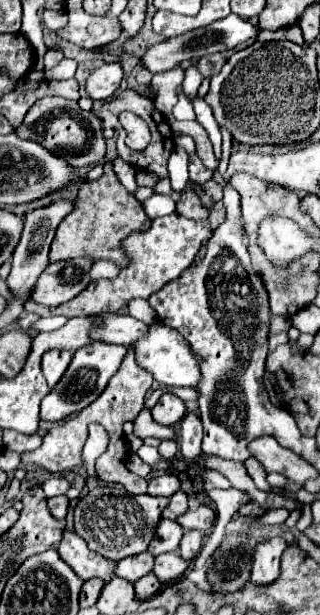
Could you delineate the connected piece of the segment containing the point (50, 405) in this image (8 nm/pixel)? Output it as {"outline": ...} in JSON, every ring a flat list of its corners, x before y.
{"outline":[[95,342,75,352,67,372,57,382,57,386,45,396,41,402,41,420,63,420,69,414,75,414,89,406,93,400,99,398,99,394,105,390,107,382,113,378,113,374,119,370,123,358,127,354,125,346,115,346,107,342]]}

